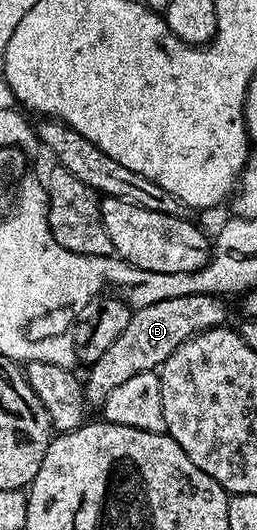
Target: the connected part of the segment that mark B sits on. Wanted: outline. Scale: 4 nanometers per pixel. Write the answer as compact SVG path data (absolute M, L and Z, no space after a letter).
M197 294L196 296L176 296L176 300L160 300L160 304L148 304L148 308L133 311L128 320L128 328L112 340L112 348L100 356L89 367L90 375L84 378L87 403L100 408L108 400L112 388L120 388L124 380L140 376L140 372L157 371L194 334L223 325L226 306L217 294Z

